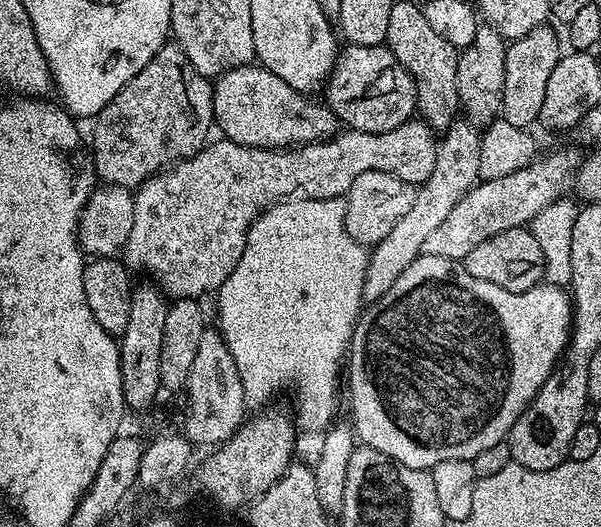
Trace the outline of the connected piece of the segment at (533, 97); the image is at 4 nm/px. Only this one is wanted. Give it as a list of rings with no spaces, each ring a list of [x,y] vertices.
[[[549,24],[538,25],[528,35],[509,42],[504,59],[504,91],[500,117],[512,123],[513,127],[529,130],[540,115],[540,103],[544,103],[544,91],[560,56],[558,37]]]

